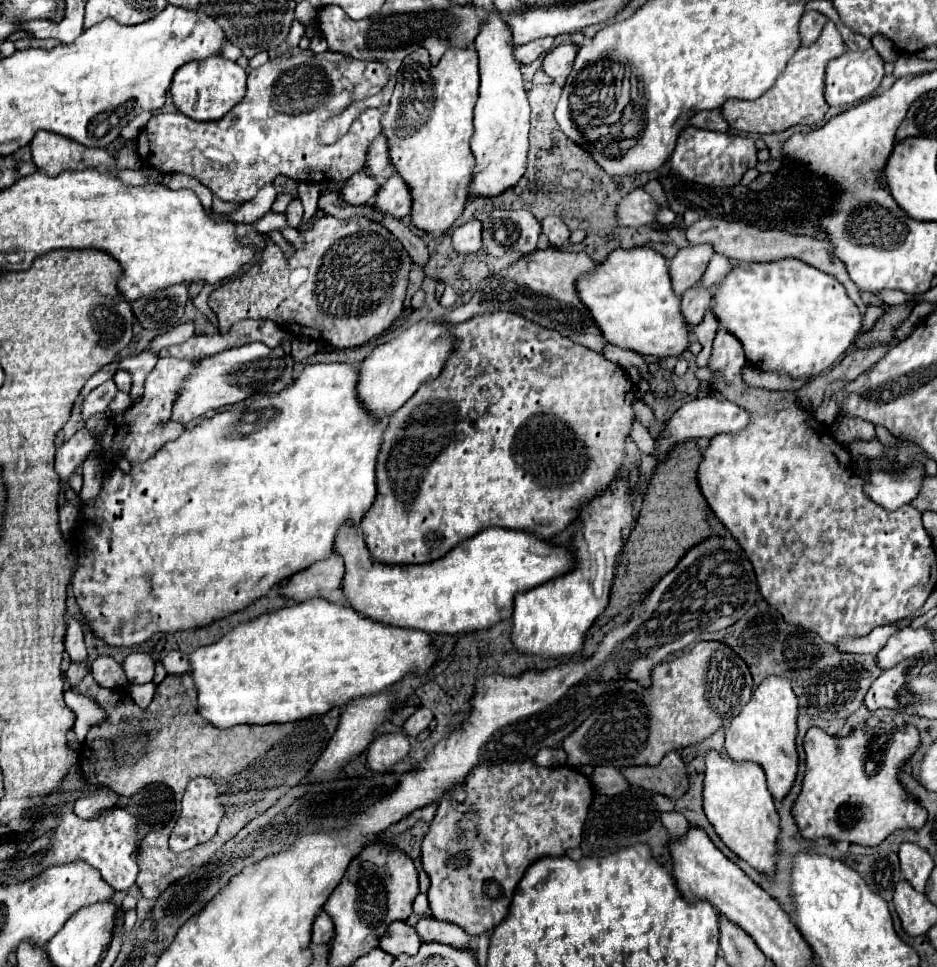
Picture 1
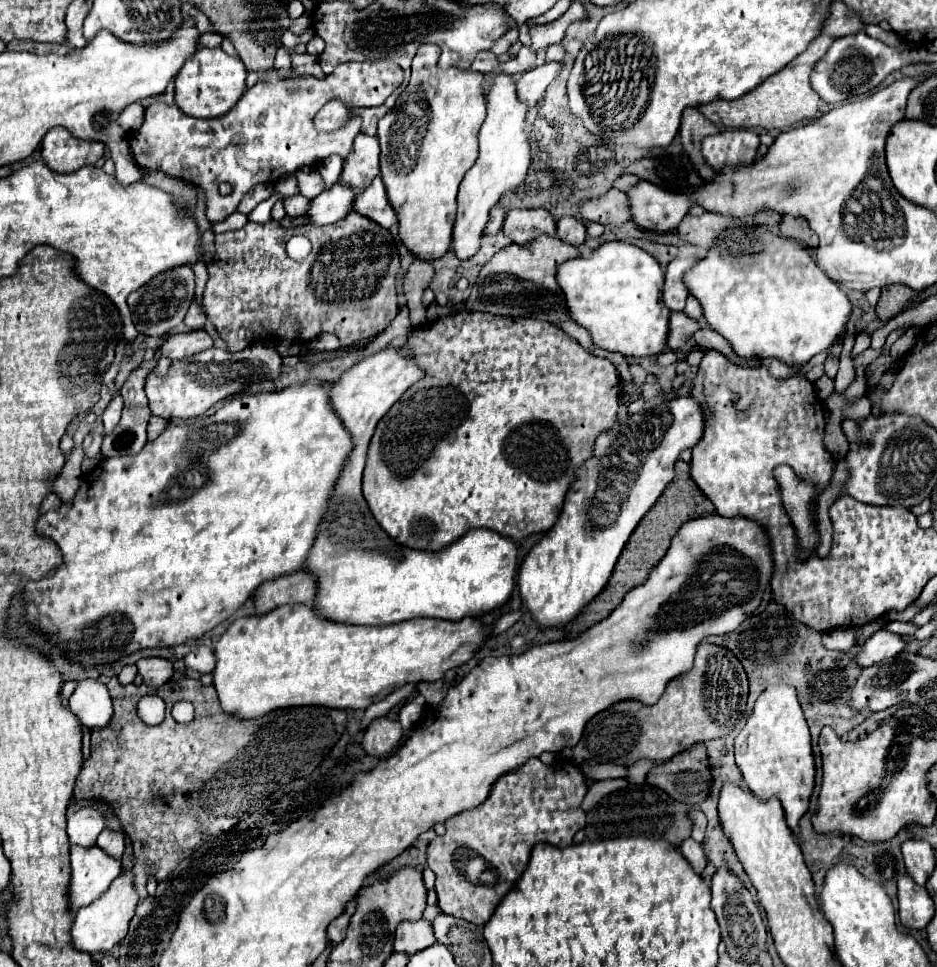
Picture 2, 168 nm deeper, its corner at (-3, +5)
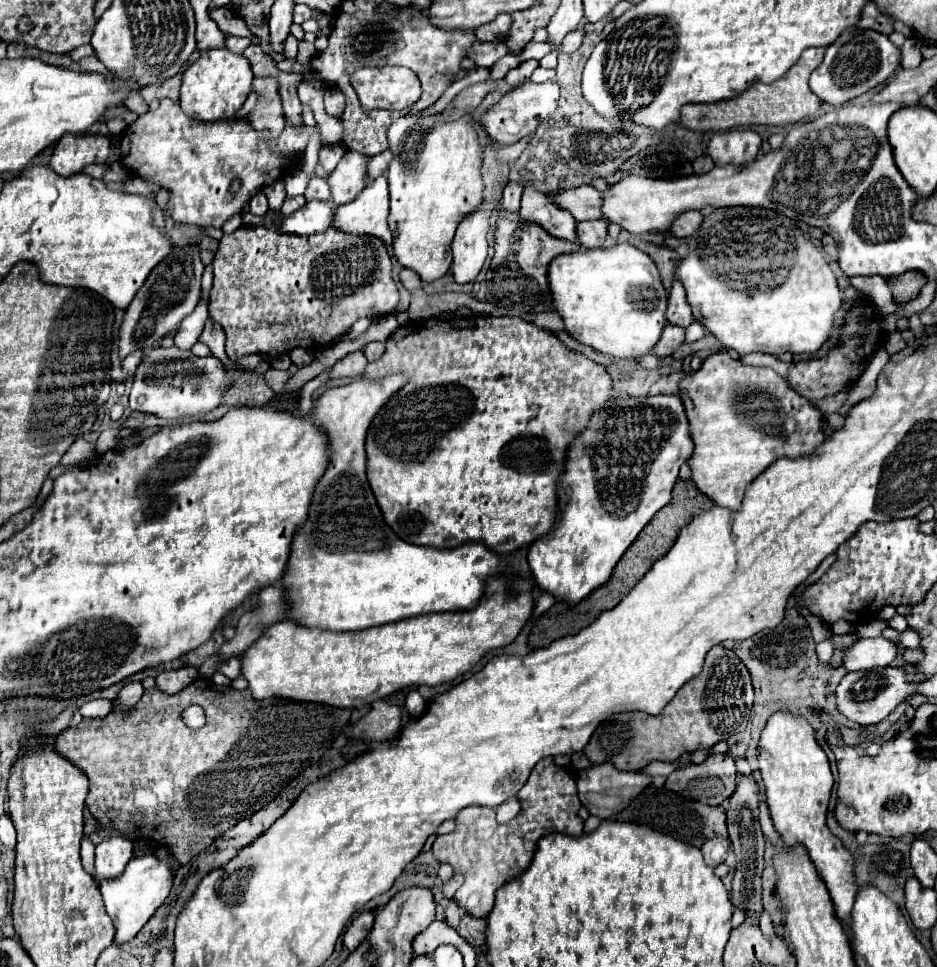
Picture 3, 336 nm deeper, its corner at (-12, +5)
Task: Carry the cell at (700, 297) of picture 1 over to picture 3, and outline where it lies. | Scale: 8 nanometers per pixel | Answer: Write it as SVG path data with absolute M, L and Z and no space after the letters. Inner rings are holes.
M667 325L661 333L661 339L657 341L657 345L653 347L653 355L657 357L671 357L681 345L683 345L683 339L685 339L685 331L681 331L681 327L673 327L673 325Z

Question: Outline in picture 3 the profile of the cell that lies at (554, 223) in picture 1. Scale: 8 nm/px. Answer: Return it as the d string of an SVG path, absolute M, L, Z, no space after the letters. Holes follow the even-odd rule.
M591 219L577 225L577 237L583 247L603 247L607 239L607 221L605 219Z

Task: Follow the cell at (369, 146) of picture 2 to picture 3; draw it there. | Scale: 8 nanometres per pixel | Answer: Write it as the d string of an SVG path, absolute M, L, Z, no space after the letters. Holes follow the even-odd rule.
M351 155L351 171L335 171L331 177L331 201L335 205L349 203L367 185L367 157Z

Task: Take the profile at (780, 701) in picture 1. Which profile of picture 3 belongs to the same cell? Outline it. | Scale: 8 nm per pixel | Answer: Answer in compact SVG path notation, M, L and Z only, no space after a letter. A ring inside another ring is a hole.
M775 713L763 729L757 759L763 783L767 787L767 805L779 837L791 849L797 845L805 847L811 863L817 867L819 879L823 879L831 895L837 919L849 925L851 909L859 891L853 869L855 859L827 829L827 809L833 789L833 775L827 755L815 741L813 729L801 717L793 717L791 713Z

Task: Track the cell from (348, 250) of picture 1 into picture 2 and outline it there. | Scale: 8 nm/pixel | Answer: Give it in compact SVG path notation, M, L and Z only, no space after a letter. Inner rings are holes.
M356 211L332 225L308 223L296 229L286 229L276 221L264 225L250 221L238 231L216 235L216 255L208 269L202 305L220 337L226 341L228 351L240 351L260 339L272 341L286 337L292 341L310 341L320 333L334 333L340 345L348 347L362 339L372 339L398 315L398 273L400 253L392 233ZM298 233L312 241L312 253L304 261L292 261L286 255L286 241Z

